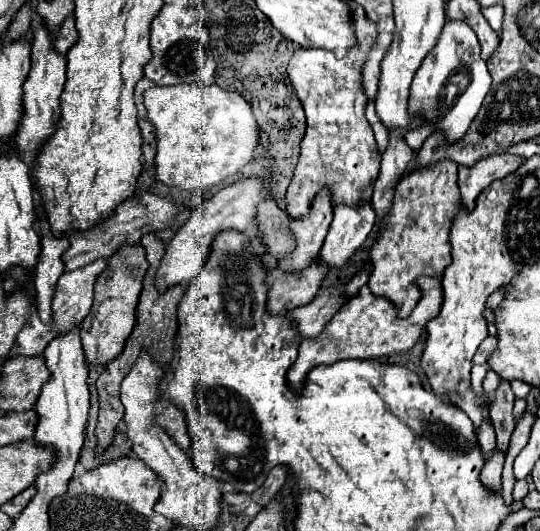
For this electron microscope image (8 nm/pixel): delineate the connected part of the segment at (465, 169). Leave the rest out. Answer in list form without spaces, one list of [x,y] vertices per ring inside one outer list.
[[[493,154],[477,160],[473,166],[459,166],[459,188],[465,208],[473,208],[473,200],[477,200],[485,186],[513,174],[521,162],[523,158],[513,154]]]

